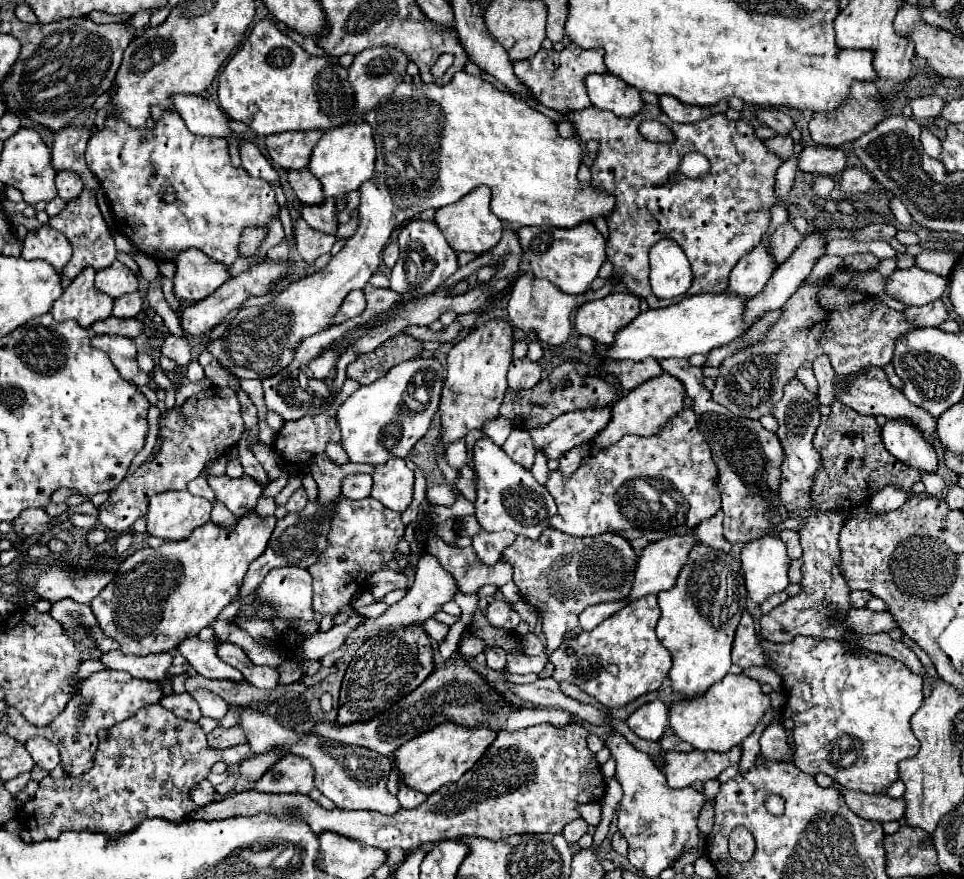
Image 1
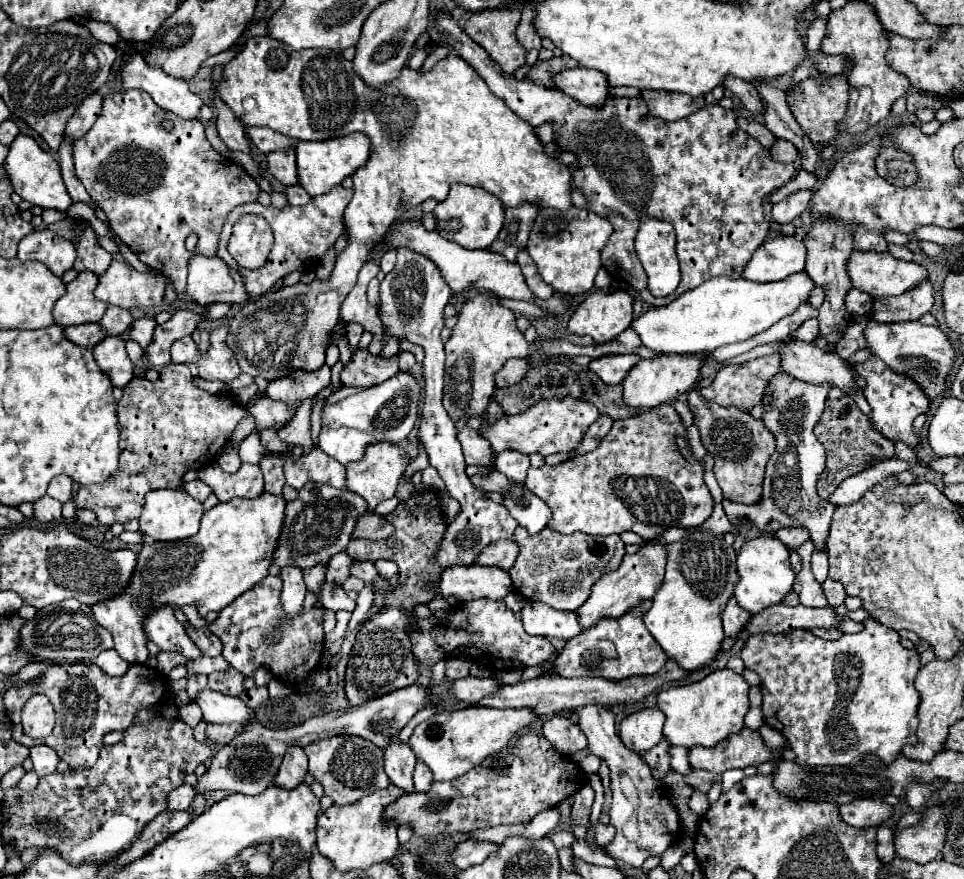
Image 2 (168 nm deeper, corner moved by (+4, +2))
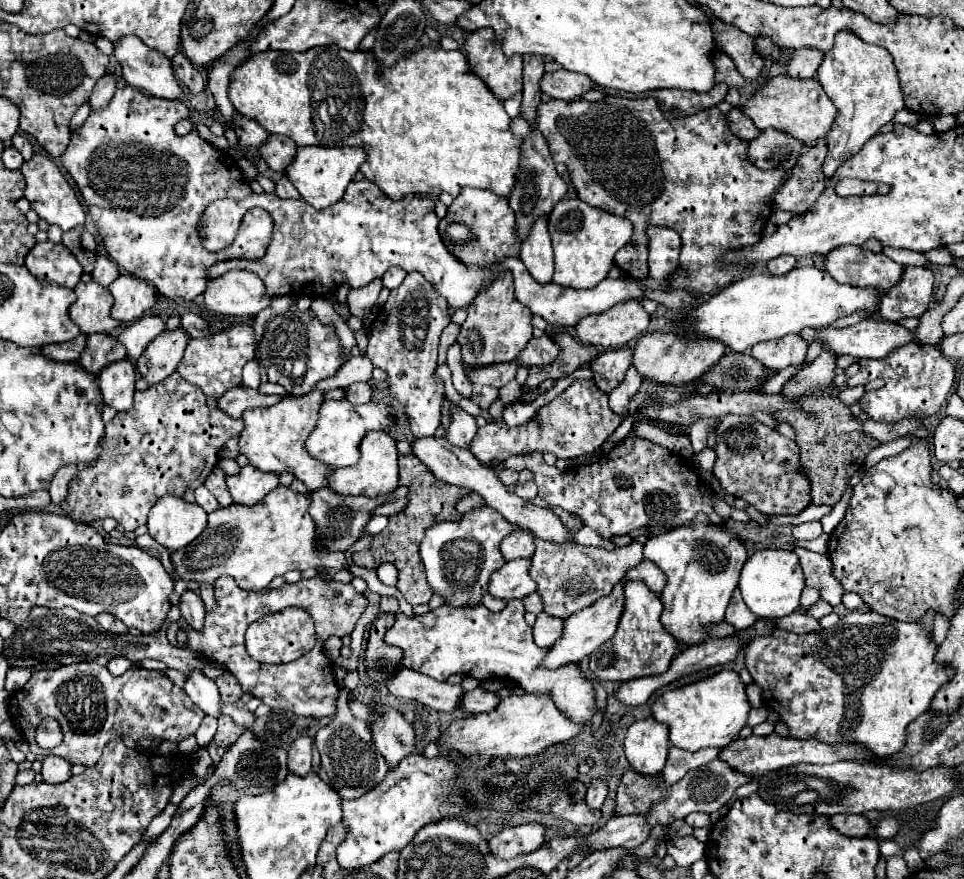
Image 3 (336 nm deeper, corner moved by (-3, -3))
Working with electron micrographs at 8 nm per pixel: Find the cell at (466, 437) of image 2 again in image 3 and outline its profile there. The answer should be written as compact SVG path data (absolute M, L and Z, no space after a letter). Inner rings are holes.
M453 407L453 411L455 411L455 419L451 423L451 431L449 431L447 439L457 447L467 449L471 445L473 437L477 435L475 417L471 417L469 413L465 413L465 411L457 409L457 407Z

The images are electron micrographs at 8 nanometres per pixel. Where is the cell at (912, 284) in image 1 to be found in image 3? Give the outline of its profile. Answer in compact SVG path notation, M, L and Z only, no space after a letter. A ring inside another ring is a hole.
M839 247L831 253L827 253L825 255L825 271L837 283L847 283L847 285L861 287L861 289L873 287L873 289L879 289L881 295L889 293L899 283L899 279L903 277L903 267L899 263L891 261L883 253L873 253L873 251L867 251L863 247Z

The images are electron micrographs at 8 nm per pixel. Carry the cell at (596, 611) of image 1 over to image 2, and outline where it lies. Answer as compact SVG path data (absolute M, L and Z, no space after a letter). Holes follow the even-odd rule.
M528 602L522 608L524 630L534 636L570 640L580 634L580 624L574 612L558 612L542 602Z

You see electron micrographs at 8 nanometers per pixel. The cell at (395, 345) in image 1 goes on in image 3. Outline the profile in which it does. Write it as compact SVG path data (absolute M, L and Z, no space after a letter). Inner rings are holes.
M353 383L347 387L345 399L355 405L361 405L361 403L369 403L371 395L373 395L373 389L369 383Z

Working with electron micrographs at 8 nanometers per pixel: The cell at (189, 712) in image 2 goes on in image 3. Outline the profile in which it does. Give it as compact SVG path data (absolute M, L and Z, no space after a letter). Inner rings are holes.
M207 715L207 717L203 719L203 723L199 725L197 733L195 733L197 743L199 743L199 745L207 745L207 743L213 739L215 731L217 731L217 719L211 719L211 717Z

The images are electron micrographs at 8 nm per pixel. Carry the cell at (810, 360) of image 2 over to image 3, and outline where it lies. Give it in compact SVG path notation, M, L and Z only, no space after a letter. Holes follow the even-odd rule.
M785 335L781 339L771 339L767 343L757 343L751 349L751 355L761 361L771 373L779 373L787 367L805 365L807 341L799 335Z

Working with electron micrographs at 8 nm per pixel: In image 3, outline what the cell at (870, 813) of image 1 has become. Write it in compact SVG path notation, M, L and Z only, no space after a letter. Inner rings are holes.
M833 815L831 825L849 837L865 837L871 833L871 821L865 815Z

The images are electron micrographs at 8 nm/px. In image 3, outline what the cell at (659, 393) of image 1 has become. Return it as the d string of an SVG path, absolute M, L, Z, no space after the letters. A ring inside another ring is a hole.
M675 331L647 333L641 335L635 345L633 367L643 381L651 381L663 387L683 387L703 377L711 369L711 365L715 365L723 357L725 349L727 347L723 347L723 343L711 343L711 339L703 339L703 343L687 343L683 335L675 335Z

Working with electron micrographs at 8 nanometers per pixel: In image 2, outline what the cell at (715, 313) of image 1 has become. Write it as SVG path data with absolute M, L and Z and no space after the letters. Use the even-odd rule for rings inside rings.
M806 270L790 274L780 282L748 282L746 278L712 278L694 290L688 290L674 302L650 308L632 322L640 340L654 352L666 354L698 354L714 352L718 346L744 342L760 332L766 332L772 324L790 316L800 304L806 304L814 290L812 278Z

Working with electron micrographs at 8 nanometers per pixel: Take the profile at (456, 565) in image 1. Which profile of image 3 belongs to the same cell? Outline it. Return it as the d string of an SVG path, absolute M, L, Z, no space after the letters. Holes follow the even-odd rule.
M517 531L515 535L509 535L507 539L503 539L503 543L501 543L501 553L503 553L505 561L531 559L533 551L535 551L535 545L533 545L529 531Z

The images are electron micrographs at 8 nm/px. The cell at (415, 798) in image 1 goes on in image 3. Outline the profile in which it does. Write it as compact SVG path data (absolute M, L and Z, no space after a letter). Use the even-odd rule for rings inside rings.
M375 703L375 707L383 711L381 719L377 719L371 725L375 745L379 747L381 755L387 759L389 767L397 767L401 759L417 753L415 729L411 723L405 721L405 717L399 711L389 709L381 703Z

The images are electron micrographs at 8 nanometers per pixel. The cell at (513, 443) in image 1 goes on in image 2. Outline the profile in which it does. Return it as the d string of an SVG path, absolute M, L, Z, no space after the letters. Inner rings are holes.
M506 450L506 452L498 454L494 462L496 462L496 470L502 472L508 480L512 480L516 484L524 482L526 472L530 468L528 456L520 454L520 452L514 452L514 450Z

